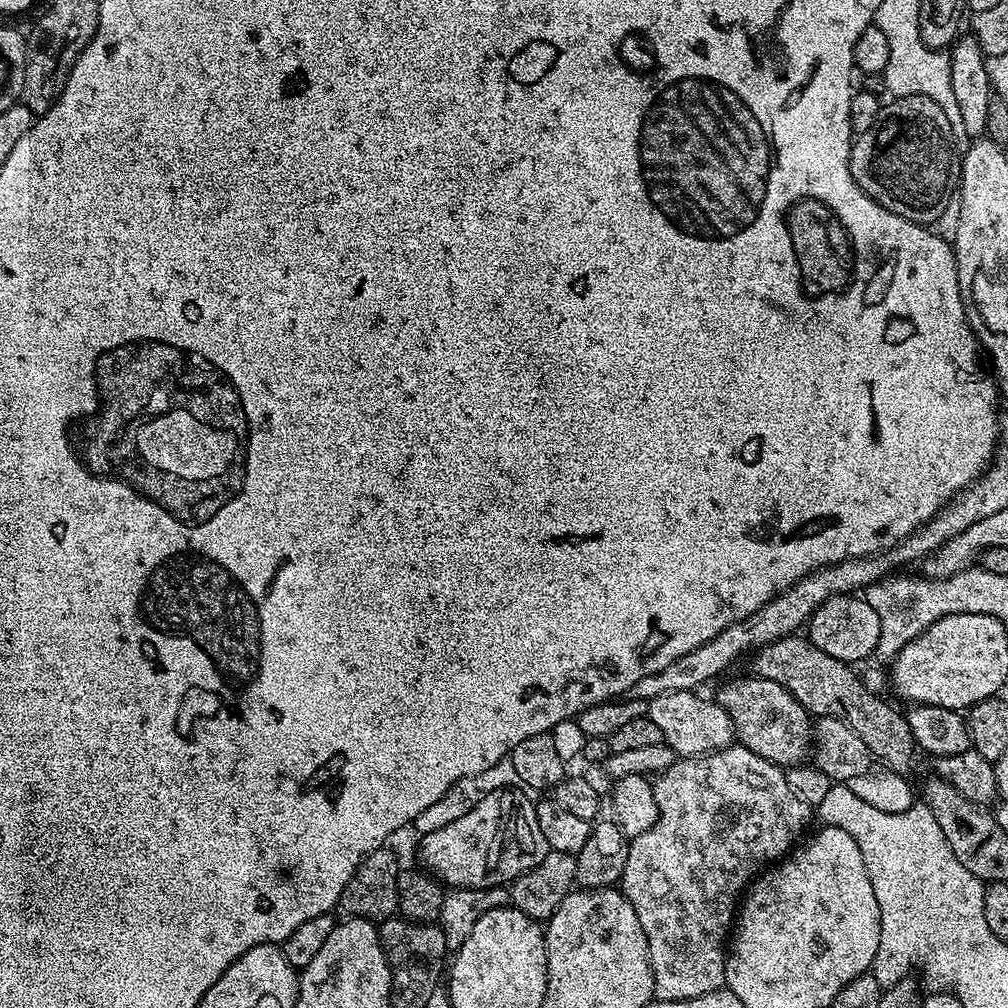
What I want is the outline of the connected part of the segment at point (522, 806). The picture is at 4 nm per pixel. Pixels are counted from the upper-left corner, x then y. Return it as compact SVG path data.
M520 788L483 793L474 810L442 826L442 830L426 832L419 837L419 863L452 890L511 885L517 876L538 866L550 851L542 835L542 826L538 826L536 804L527 795L531 796Z

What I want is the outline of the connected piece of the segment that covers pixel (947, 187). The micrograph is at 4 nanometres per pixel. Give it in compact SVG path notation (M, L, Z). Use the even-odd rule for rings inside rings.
M912 96L912 97L898 97L892 98L887 101L881 107L878 118L874 121L874 126L870 126L870 130L859 133L853 139L852 149L850 150L850 158L848 159L848 165L850 166L850 174L854 178L854 182L861 188L865 194L874 202L878 202L886 210L890 210L894 214L898 214L902 218L906 218L910 222L915 224L922 224L925 226L935 225L936 219L944 213L950 206L950 200L948 195L953 195L954 181L958 176L958 156L952 153L952 133L954 133L954 127L947 121L946 114L942 112L938 103L931 101L928 97Z

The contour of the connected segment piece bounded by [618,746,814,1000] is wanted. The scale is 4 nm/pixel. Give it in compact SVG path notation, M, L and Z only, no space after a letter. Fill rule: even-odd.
M729 746L723 748L720 752L709 752L707 756L690 756L677 759L675 764L671 764L665 772L661 772L655 777L652 789L654 790L654 800L658 802L658 822L654 822L654 826L650 826L650 830L646 830L646 834L631 837L626 854L626 866L622 870L618 885L620 891L630 902L630 906L634 906L634 914L638 914L638 922L642 922L642 930L646 934L648 961L652 967L654 986L656 987L655 999L685 1000L686 998L698 998L698 994L710 994L710 990L725 987L726 945L730 940L734 913L737 911L738 901L741 899L742 893L755 881L762 870L767 869L773 862L779 861L792 851L797 841L805 835L804 827L811 822L812 816L814 820L813 809L806 802L801 802L790 790L790 785L787 784L784 773L785 769L766 762L766 758L758 758L758 754L746 750L743 746Z

